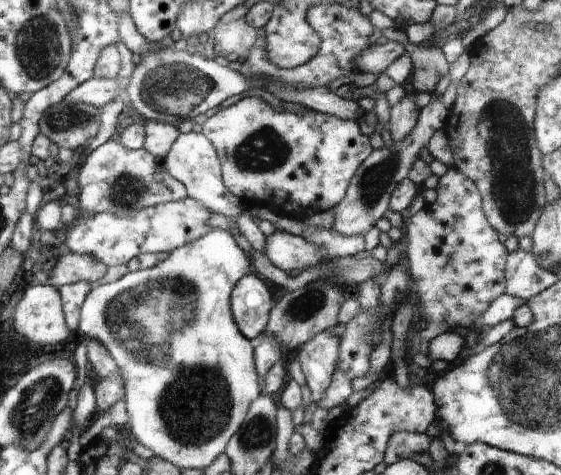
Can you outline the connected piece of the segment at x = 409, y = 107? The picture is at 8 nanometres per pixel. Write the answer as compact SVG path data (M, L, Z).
M405 97L390 109L389 132L394 144L401 144L416 127L419 107L415 99Z

